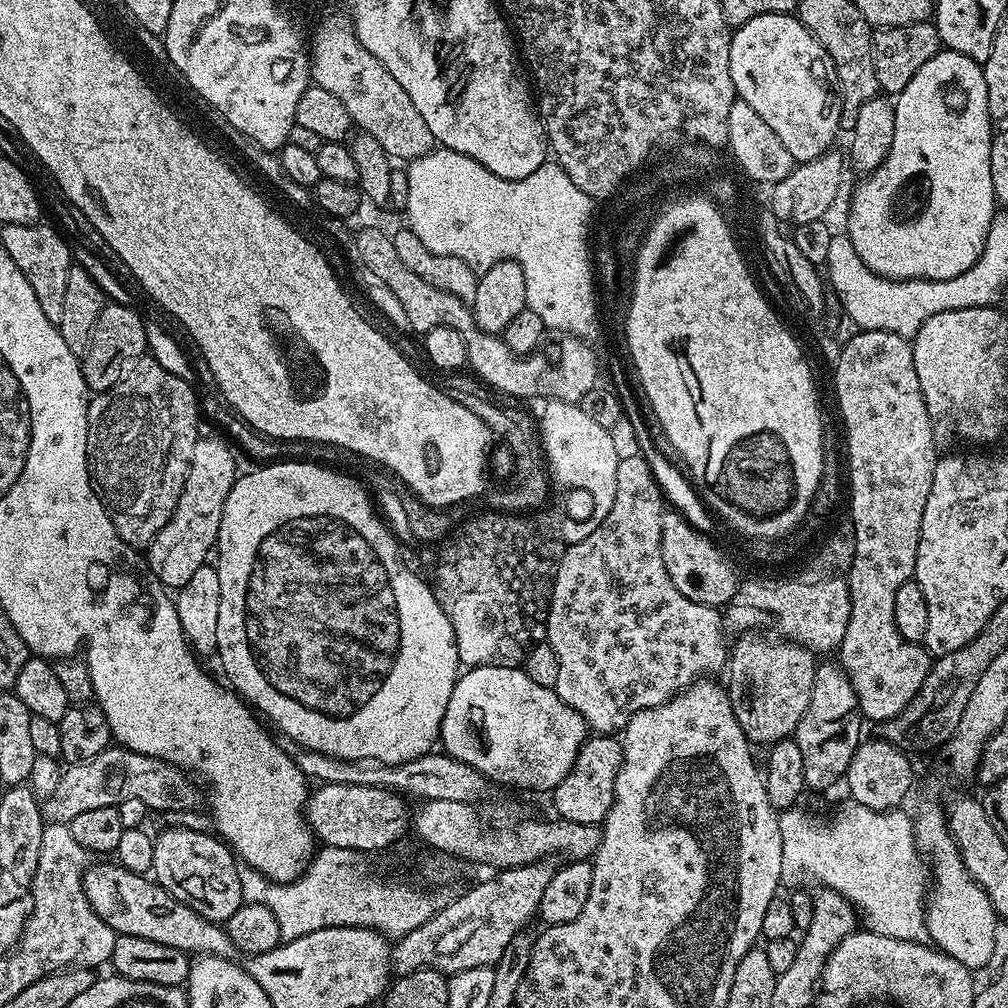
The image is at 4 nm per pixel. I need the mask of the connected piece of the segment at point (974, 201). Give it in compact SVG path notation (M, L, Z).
M936 53L894 100L894 142L880 168L865 175L848 208L846 234L862 262L890 280L949 280L974 266L986 246L998 205L990 183L994 121L988 114L983 67L966 54Z

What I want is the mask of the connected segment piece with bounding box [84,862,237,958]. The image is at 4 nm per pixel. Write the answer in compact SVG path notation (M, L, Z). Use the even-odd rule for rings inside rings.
M116 862L93 863L84 873L84 893L98 918L106 922L117 936L150 938L150 942L162 942L189 954L204 953L224 957L237 955L234 942L227 931L212 920L202 918L190 906L178 902L167 890L147 875L132 873Z

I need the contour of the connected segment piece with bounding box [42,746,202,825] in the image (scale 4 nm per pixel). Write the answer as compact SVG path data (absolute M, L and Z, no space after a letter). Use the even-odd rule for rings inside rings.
M109 746L106 750L102 750L102 754L98 754L98 758L90 758L90 762L78 762L77 764L67 765L63 769L61 774L61 781L57 787L55 787L54 794L51 794L48 798L43 800L42 802L42 815L47 821L48 824L66 824L72 821L74 818L78 818L78 814L84 813L86 810L98 810L101 806L110 806L111 808L115 808L117 804L121 804L122 802L126 802L126 798L138 798L147 806L149 810L153 813L156 812L176 812L175 814L183 814L185 812L193 811L197 806L196 803L201 803L202 800L202 792L196 789L197 781L193 779L191 775L185 769L179 768L176 764L171 764L170 762L166 762L165 760L159 760L158 758L154 758L153 756L147 756L146 754L138 754L137 752L132 752L129 748L123 746Z

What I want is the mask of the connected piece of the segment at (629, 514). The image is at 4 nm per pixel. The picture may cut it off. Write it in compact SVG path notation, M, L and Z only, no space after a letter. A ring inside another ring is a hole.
M641 455L634 458L622 458L618 462L618 486L616 487L616 493L614 494L614 506L610 506L610 514L606 514L606 518L602 518L602 522L598 526L598 530L594 530L594 534L586 534L586 538L582 538L582 542L577 544L569 544L565 547L564 557L560 559L560 565L556 571L556 577L554 578L554 586L552 587L552 603L548 606L548 631L546 633L547 644L553 647L555 654L558 656L558 680L555 686L558 698L562 698L562 702L566 702L566 706L570 706L574 710L578 710L578 714L582 714L582 718L587 722L589 729L596 734L616 734L623 730L630 718L634 714L638 714L642 710L647 708L657 708L662 706L667 700L671 700L673 696L676 696L680 692L683 692L689 684L707 677L709 674L716 674L716 672L725 667L729 660L730 648L729 645L724 645L724 624L720 621L720 616L715 607L710 604L699 604L694 602L690 598L686 598L686 594L682 594L682 590L678 590L678 586L674 586L674 582L670 578L670 574L666 574L666 562L662 562L662 518L666 511L666 501L663 494L660 492L658 482L655 481L654 474L651 473L651 466L644 460Z

